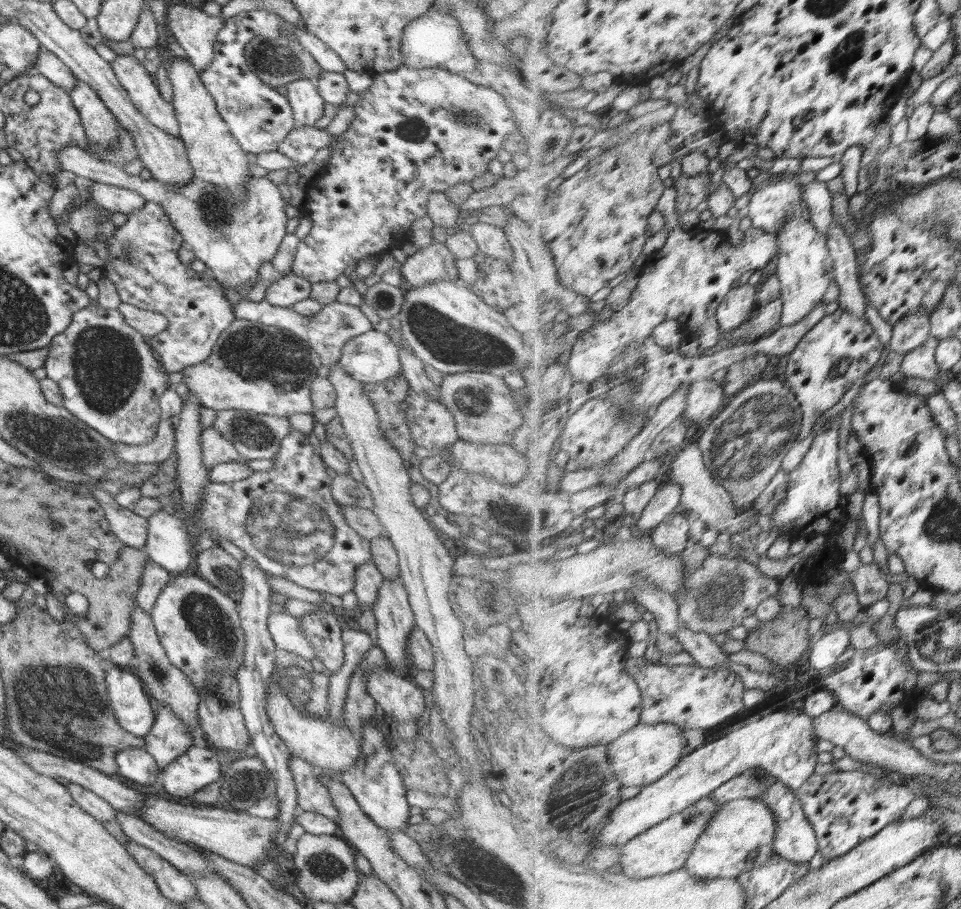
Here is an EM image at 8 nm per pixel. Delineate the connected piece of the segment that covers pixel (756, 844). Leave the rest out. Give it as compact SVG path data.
M738 799L724 803L708 823L700 836L685 868L696 876L738 878L744 872L754 870L770 861L776 855L776 813L768 804L757 799Z

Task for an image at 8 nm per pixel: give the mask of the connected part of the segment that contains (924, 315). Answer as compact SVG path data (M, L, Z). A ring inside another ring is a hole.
M922 304L916 315L893 326L894 334L888 346L891 350L906 354L915 351L931 339L932 326L926 304Z

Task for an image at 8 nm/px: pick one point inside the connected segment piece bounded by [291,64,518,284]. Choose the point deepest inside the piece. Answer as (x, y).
(416, 131)

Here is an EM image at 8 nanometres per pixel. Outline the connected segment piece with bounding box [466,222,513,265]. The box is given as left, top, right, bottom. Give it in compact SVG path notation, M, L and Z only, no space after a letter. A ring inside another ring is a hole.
M478 222L471 227L466 227L468 232L474 237L480 252L486 257L494 260L504 261L511 265L513 262L513 253L506 241L506 235L502 229Z

